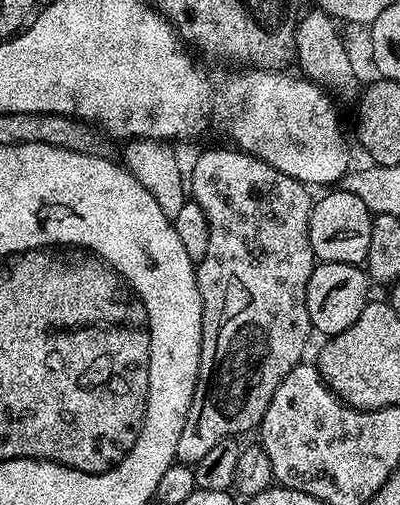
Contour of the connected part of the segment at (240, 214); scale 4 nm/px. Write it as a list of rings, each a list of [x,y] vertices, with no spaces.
[[[239,148],[232,150],[204,150],[196,158],[196,163],[190,170],[190,198],[197,202],[206,212],[206,224],[210,224],[210,244],[206,247],[206,256],[197,265],[196,279],[198,280],[198,292],[202,296],[202,352],[200,353],[200,371],[196,381],[196,391],[190,404],[190,412],[186,416],[186,424],[182,428],[182,436],[178,436],[178,452],[176,462],[180,464],[195,464],[218,444],[218,440],[236,438],[244,434],[247,430],[255,431],[264,419],[266,408],[270,408],[270,400],[295,366],[301,365],[304,349],[308,346],[308,337],[313,337],[314,331],[312,321],[306,308],[306,284],[310,280],[312,270],[318,265],[316,253],[310,244],[310,212],[312,211],[313,195],[305,183],[294,180],[282,172],[278,172],[270,164],[266,164],[260,158],[255,158],[253,154],[245,154]]]

